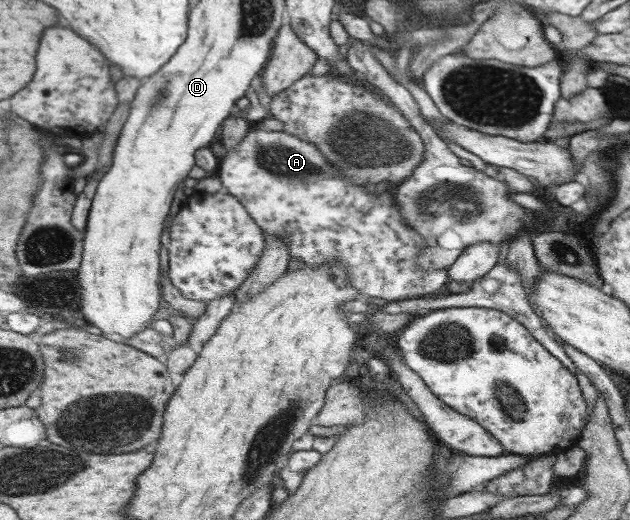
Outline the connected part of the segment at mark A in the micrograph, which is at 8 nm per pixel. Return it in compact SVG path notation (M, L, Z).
M252 127L217 167L223 191L239 200L264 233L285 239L289 258L298 258L312 268L338 260L346 266L348 285L360 290L364 296L387 301L431 295L444 286L446 268L426 272L419 267L417 256L425 250L425 240L400 217L392 192L376 192L374 186L351 184L326 162L316 145L282 131Z

